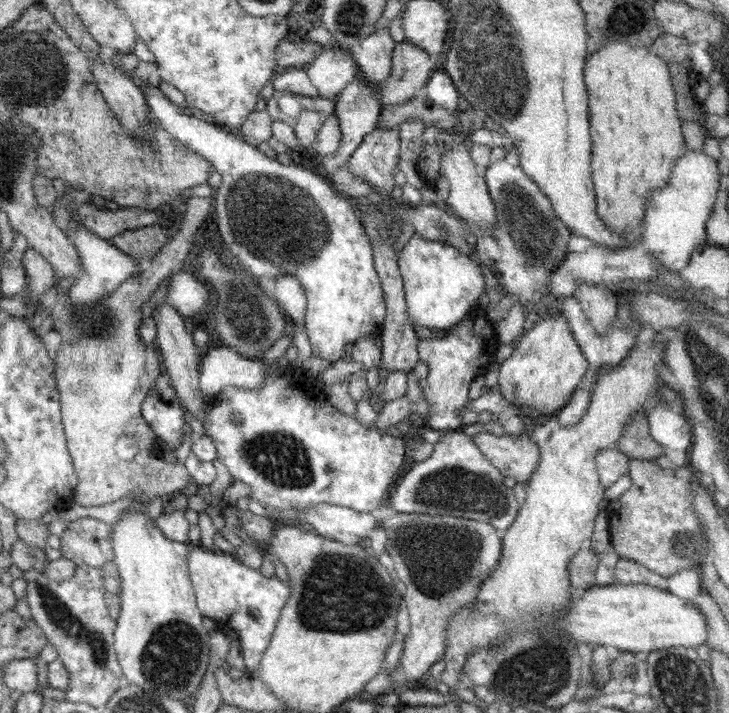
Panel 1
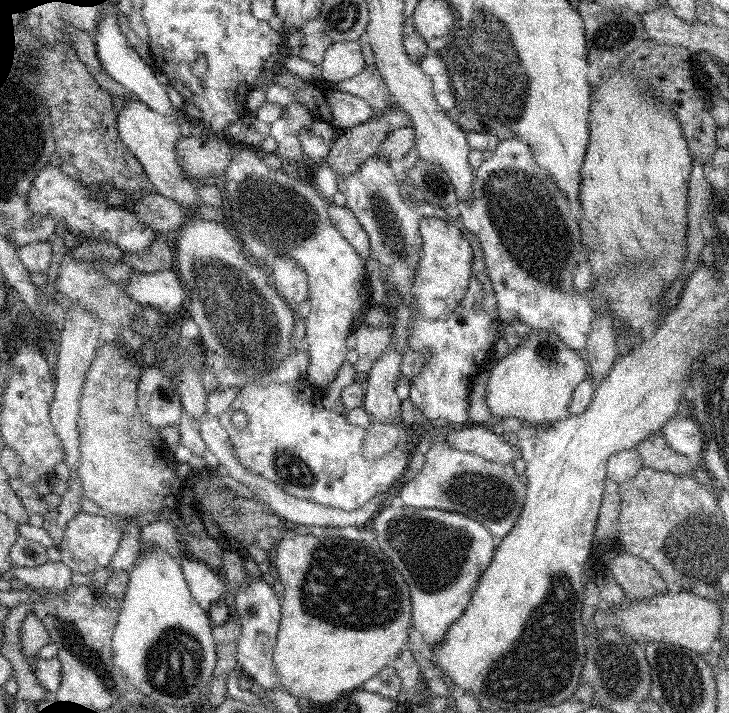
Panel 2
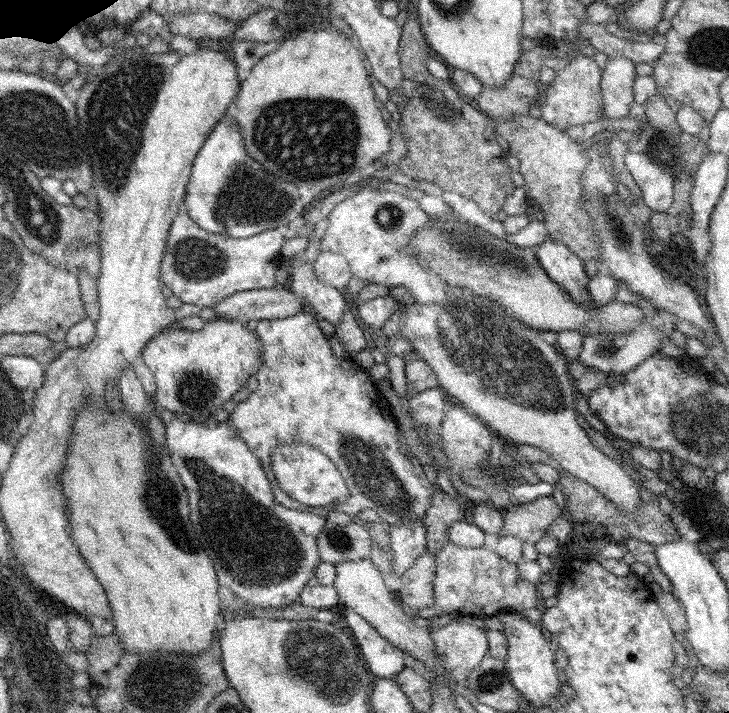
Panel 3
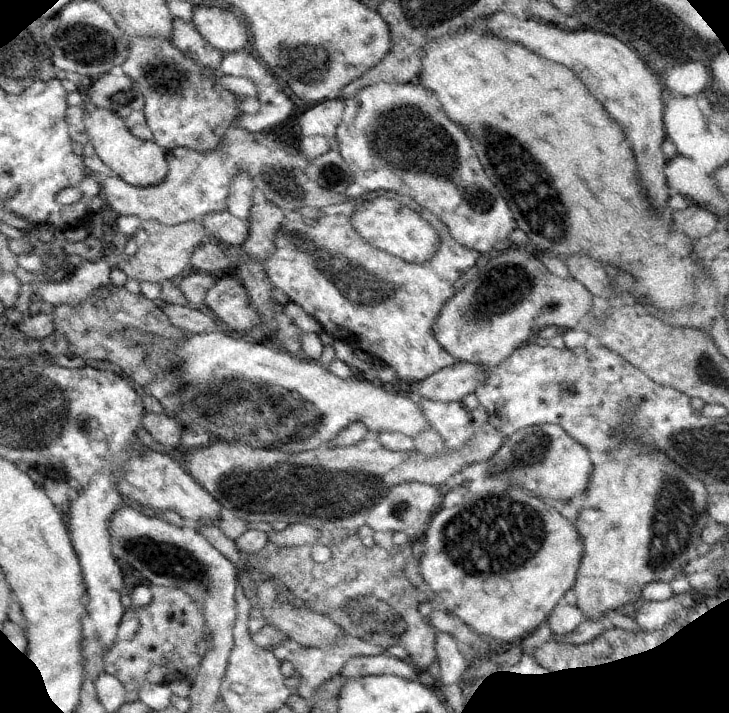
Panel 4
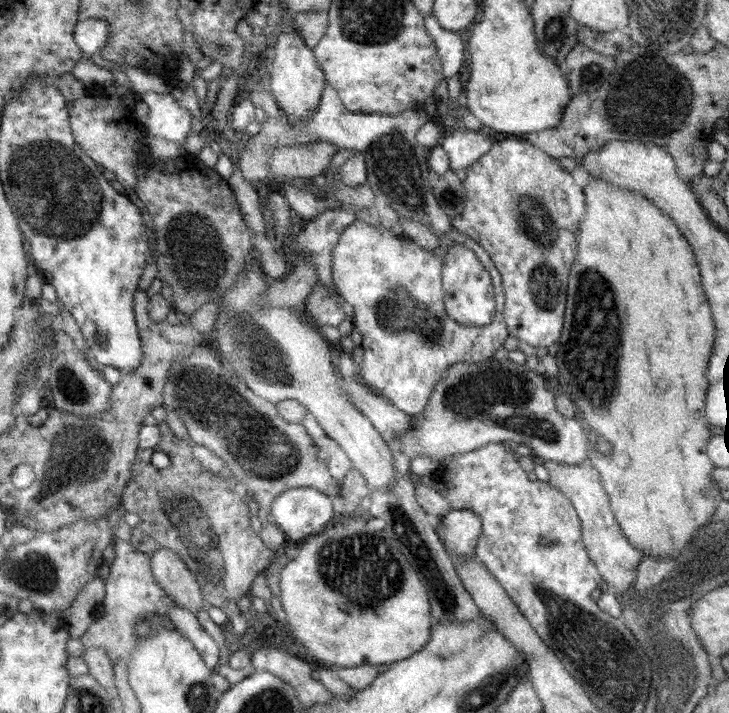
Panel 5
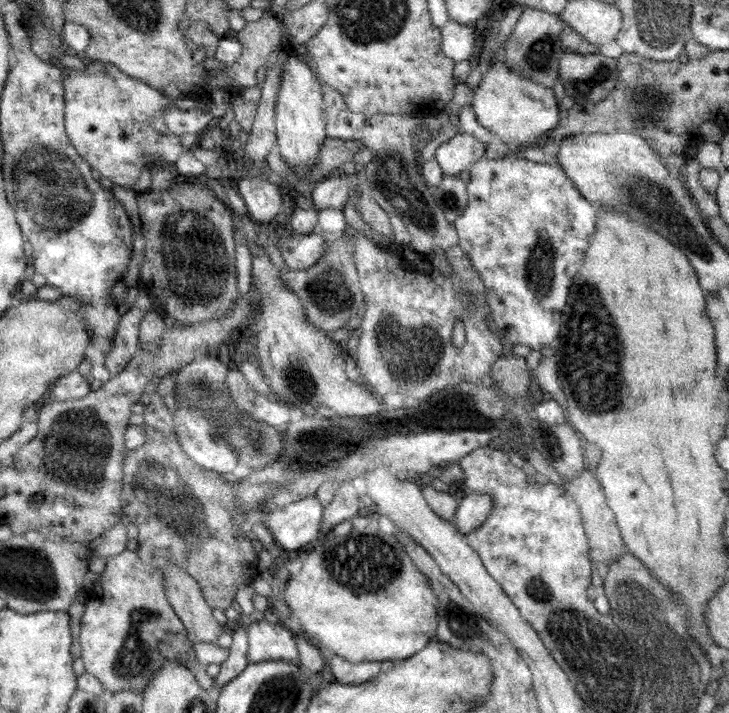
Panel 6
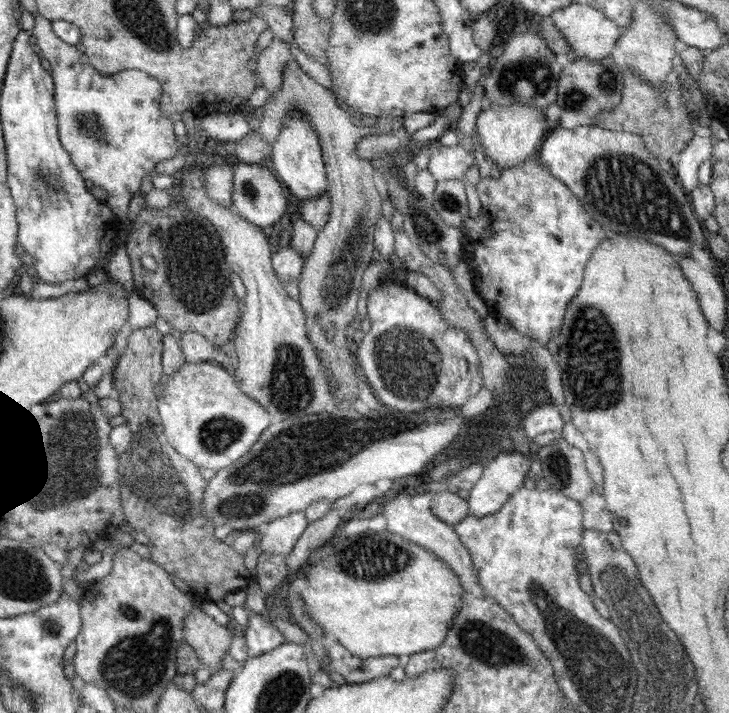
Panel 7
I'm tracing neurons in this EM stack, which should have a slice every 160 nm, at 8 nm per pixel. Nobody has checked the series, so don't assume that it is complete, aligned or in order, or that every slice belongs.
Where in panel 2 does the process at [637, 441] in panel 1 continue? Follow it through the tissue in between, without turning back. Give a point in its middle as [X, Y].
[656, 452]

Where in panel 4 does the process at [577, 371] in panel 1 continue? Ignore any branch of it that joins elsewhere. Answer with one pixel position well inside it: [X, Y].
[515, 296]

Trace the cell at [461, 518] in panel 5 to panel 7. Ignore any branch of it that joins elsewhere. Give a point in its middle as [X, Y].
[501, 476]

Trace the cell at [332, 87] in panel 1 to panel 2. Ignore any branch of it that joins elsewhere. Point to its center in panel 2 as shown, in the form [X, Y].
[344, 61]

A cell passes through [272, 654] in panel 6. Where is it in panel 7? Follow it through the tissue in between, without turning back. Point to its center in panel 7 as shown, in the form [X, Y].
[261, 638]

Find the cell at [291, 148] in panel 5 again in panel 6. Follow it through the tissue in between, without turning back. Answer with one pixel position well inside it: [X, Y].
[337, 155]

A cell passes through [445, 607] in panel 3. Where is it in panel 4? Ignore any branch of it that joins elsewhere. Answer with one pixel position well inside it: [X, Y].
[198, 184]

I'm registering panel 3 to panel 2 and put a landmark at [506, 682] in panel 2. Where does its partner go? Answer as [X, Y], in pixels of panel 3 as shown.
[136, 85]

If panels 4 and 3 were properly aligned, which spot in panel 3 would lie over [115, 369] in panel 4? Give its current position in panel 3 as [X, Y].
[603, 431]

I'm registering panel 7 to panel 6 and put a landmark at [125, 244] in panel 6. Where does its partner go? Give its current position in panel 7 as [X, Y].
[125, 244]

